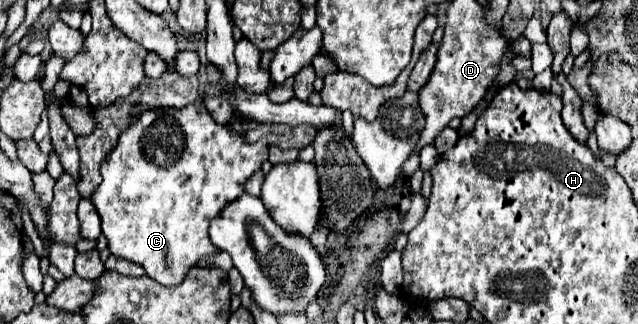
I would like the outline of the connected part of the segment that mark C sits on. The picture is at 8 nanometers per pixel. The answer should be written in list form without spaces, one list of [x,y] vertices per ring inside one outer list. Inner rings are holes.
[[[196,100],[182,110],[156,108],[132,116],[128,128],[118,136],[116,146],[108,152],[100,168],[102,182],[90,196],[102,218],[102,234],[108,240],[110,252],[140,264],[152,280],[158,280],[164,286],[180,284],[188,268],[196,266],[200,258],[220,252],[208,236],[208,224],[220,216],[224,206],[242,196],[246,180],[260,170],[266,158],[268,144],[264,144],[264,140],[246,144],[228,126],[216,124],[202,100]]]

